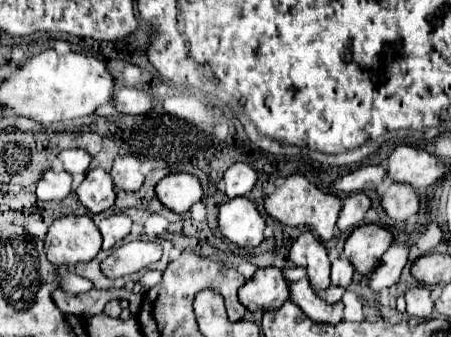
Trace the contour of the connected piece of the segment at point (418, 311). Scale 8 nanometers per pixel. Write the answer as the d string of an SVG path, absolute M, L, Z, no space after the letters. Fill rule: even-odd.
M413 287L405 293L407 299L407 315L411 317L419 317L425 319L433 313L433 301L429 297L429 289L427 287Z

